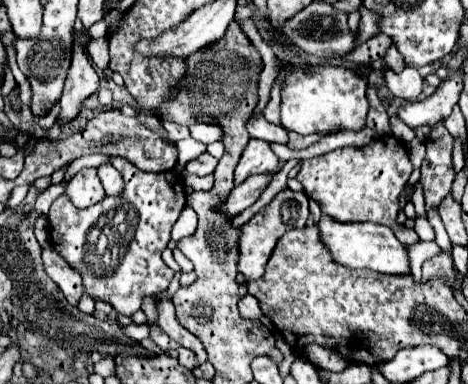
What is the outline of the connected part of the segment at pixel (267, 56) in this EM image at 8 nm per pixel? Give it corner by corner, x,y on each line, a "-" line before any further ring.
252,19
242,21
242,23
240,23
240,27
248,33
248,37
250,37
250,39
252,39
252,43
256,45
256,49
260,51
262,61
264,61
264,69
262,69
262,73
260,73
260,89
258,89
258,97
260,97
260,101
258,101
258,107
256,107
256,109
264,109
264,107
266,107
266,103
268,103
268,97
270,97
272,83
274,83
276,75
278,75
276,55
272,53
272,49
268,47
268,43
260,37
260,33
258,33
258,29
256,29
256,25
254,25
254,21
252,21

